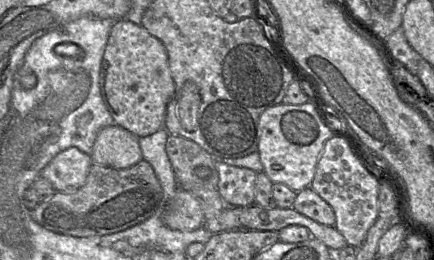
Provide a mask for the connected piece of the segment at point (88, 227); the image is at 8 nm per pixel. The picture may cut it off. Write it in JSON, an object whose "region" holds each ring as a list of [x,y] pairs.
{"region":[[[144,159],[125,169],[92,164],[85,184],[73,192],[55,192],[46,201],[30,210],[30,215],[42,227],[59,234],[91,237],[117,233],[150,218],[162,206],[163,190],[152,166]]]}

